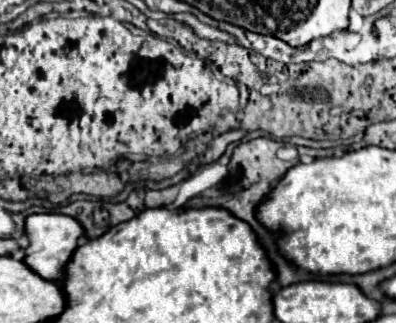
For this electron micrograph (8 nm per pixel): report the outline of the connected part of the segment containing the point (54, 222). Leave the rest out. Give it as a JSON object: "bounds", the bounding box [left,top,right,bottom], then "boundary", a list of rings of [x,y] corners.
{"bounds":[24,213,84,281],"boundary":[[[34,213],[28,215],[24,221],[24,235],[28,239],[28,247],[24,249],[26,257],[24,263],[42,279],[46,281],[60,281],[64,277],[64,267],[68,259],[72,257],[74,249],[78,247],[78,237],[82,237],[84,229],[82,225],[68,215],[58,215],[58,213]]]}

